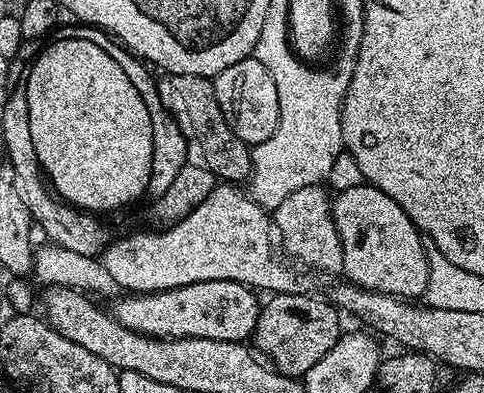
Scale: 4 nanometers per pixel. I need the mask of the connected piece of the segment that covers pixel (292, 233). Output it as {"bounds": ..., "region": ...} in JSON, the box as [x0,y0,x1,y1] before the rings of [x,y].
{"bounds":[271,186,343,275],"region":[[[308,186],[299,188],[299,192],[291,192],[291,196],[272,211],[271,222],[276,229],[277,226],[281,229],[281,242],[294,258],[294,263],[302,262],[313,270],[340,275],[343,271],[343,244],[335,228],[330,195],[323,191],[321,186]]]}

